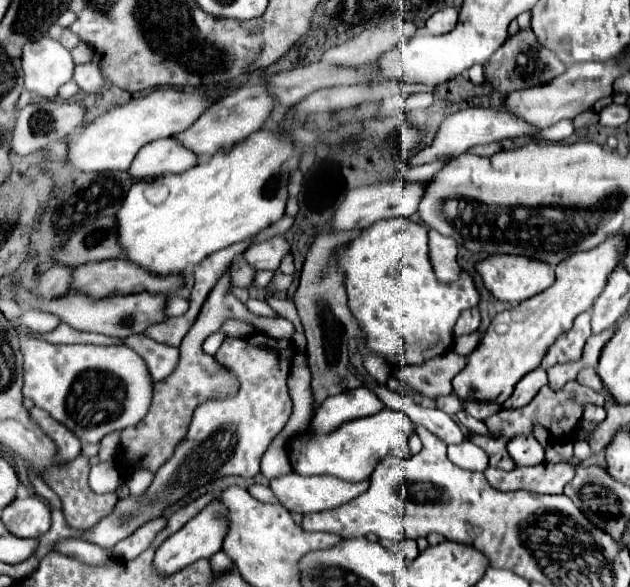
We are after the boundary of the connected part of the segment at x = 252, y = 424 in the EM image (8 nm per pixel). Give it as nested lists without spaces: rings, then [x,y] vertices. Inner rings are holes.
[[[260,335],[244,339],[224,339],[222,347],[216,353],[216,359],[224,367],[230,367],[232,373],[240,379],[238,395],[230,399],[214,399],[200,405],[194,411],[184,441],[176,445],[174,455],[154,473],[152,485],[144,491],[144,495],[122,497],[110,515],[102,517],[98,523],[94,523],[82,533],[82,541],[90,541],[94,545],[112,549],[118,541],[132,535],[138,527],[146,525],[156,517],[162,517],[168,505],[180,501],[190,491],[220,479],[220,475],[238,475],[250,479],[260,473],[260,459],[264,451],[284,429],[292,415],[292,399],[286,387],[292,349],[290,341],[278,341],[278,349],[270,349],[268,345],[262,347],[258,341]],[[284,349],[288,349],[288,359],[284,357]]]

